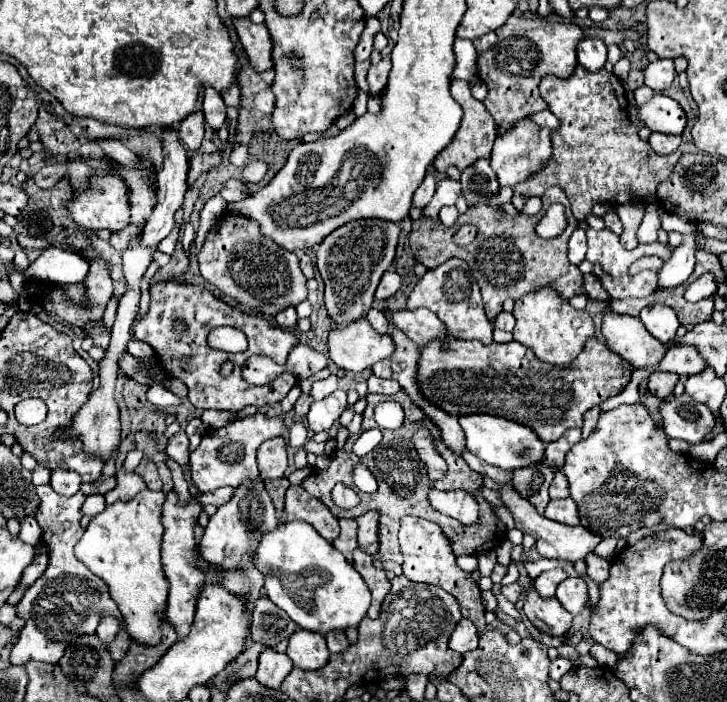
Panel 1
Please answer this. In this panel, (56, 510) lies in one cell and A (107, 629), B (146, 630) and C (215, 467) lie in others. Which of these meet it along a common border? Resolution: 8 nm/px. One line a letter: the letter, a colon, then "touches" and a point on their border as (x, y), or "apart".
A: touches (105, 616)
B: touches (98, 578)
C: apart

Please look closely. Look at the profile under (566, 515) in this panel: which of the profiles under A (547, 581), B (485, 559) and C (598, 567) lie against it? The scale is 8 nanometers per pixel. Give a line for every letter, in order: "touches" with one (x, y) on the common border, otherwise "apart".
A: apart
B: apart
C: apart

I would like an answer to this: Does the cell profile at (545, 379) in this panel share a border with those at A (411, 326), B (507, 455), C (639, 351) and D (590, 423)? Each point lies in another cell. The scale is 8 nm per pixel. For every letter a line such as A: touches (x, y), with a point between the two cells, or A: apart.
A: touches (432, 339)
B: touches (510, 420)
C: touches (617, 354)
D: touches (586, 411)

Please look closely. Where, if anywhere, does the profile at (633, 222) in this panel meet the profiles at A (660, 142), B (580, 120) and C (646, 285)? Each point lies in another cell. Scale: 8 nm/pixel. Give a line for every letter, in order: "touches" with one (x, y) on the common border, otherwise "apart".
A: apart
B: touches (626, 202)
C: touches (624, 247)

